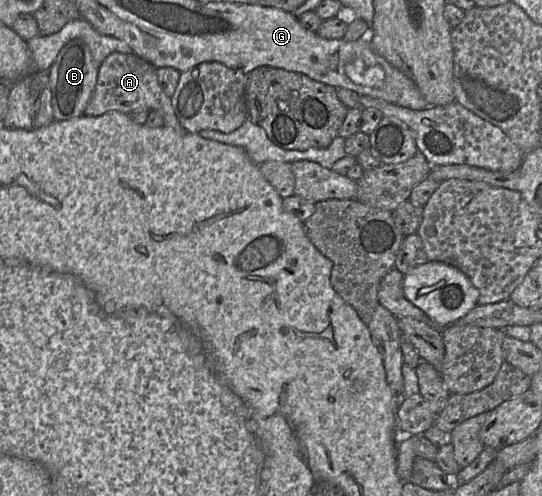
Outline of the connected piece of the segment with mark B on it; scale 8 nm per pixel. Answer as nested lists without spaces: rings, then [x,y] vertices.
[[[81,39],[69,41],[60,50],[48,70],[55,121],[74,119],[84,115],[97,83],[100,65],[94,61],[88,45]]]

